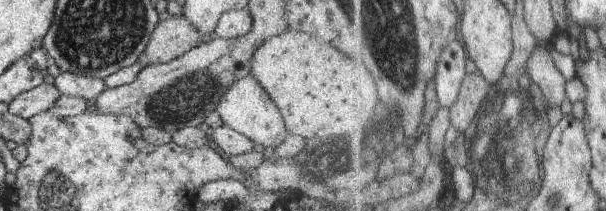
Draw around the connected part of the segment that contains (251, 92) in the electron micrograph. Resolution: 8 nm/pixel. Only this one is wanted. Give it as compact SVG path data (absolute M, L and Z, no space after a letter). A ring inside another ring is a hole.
M251 75L236 80L221 97L216 110L224 125L251 139L255 144L260 143L265 148L275 149L288 134L281 111L268 92Z

